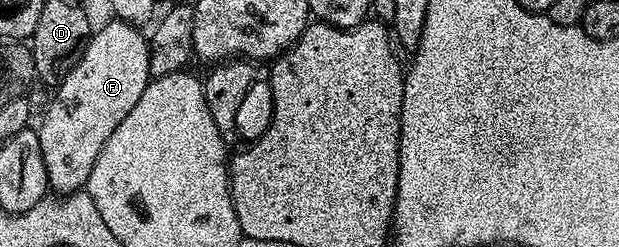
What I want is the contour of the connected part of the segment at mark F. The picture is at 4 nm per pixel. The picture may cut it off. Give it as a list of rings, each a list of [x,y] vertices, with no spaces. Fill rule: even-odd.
[[[113,21],[107,27],[93,32],[86,41],[80,61],[57,84],[54,100],[46,107],[42,115],[42,124],[36,127],[40,153],[44,157],[46,182],[51,192],[59,196],[71,195],[74,191],[85,188],[88,177],[92,173],[92,165],[96,165],[96,157],[100,157],[100,149],[104,149],[104,141],[112,137],[116,125],[124,121],[128,113],[132,113],[132,105],[140,101],[140,93],[151,81],[150,44],[145,34],[141,35],[137,26],[121,21]]]

